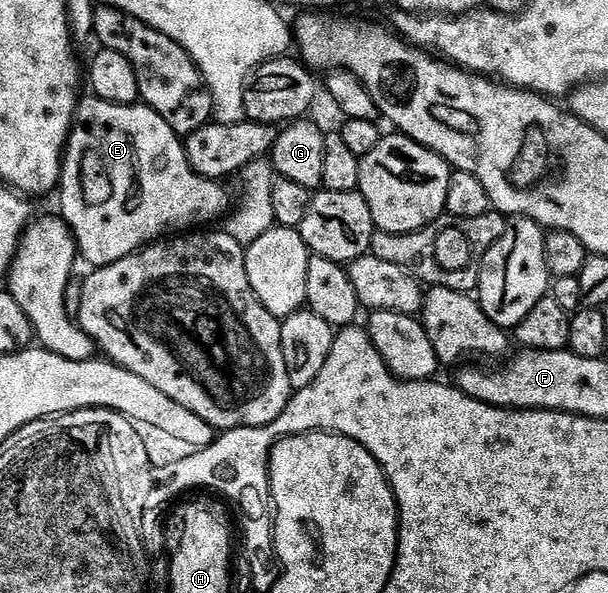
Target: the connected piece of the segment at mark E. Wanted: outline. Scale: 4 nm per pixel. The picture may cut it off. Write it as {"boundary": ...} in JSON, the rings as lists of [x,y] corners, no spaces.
{"boundary":[[[87,95],[75,108],[75,123],[63,151],[63,175],[59,179],[57,198],[63,208],[61,216],[75,234],[78,256],[82,260],[84,257],[91,267],[112,265],[130,253],[138,253],[158,242],[162,233],[179,235],[206,226],[203,225],[206,221],[222,218],[228,212],[227,193],[223,187],[220,182],[206,181],[193,171],[179,134],[149,106],[142,103],[114,105]]]}

